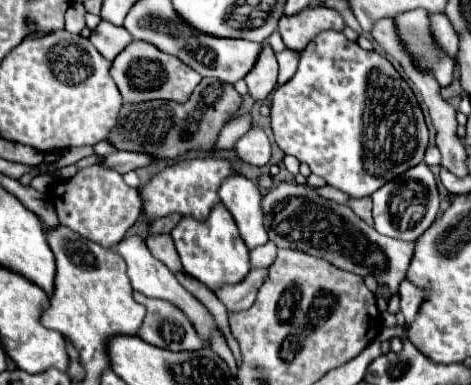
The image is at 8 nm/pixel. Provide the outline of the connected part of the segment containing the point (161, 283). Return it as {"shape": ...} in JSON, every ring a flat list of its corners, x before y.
{"shape":[[126,235,126,237,124,237,118,245,114,245,112,249,114,249,116,253,120,253,122,259,126,261,126,265,128,265,128,277,130,277,130,281,132,281,134,291,144,293,146,297,166,299,166,301,178,305,178,307,190,317,190,321,194,323,198,335,200,335,204,341,210,339,210,331,216,329,216,321,214,321,214,317,210,315,210,311,178,283,178,279,174,277,174,273,170,273,164,263,160,263,156,257,152,257,150,249,146,247,146,241,144,241,140,235]]}

